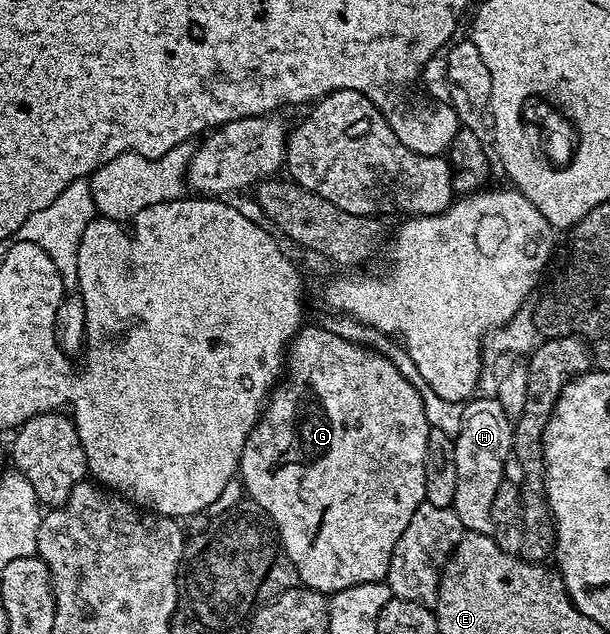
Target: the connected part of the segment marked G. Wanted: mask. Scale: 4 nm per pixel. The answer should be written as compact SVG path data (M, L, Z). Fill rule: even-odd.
M304 326L291 339L285 361L285 379L275 385L262 416L245 442L237 476L242 481L244 493L249 497L250 503L266 512L274 524L279 540L297 570L300 585L312 588L315 592L334 594L349 586L386 581L389 558L393 558L393 546L397 546L397 538L405 534L409 518L413 518L415 511L425 503L425 454L433 427L432 421L427 419L427 410L424 393L419 393L403 377L402 370L389 357L382 356L379 352L370 352L327 328Z

